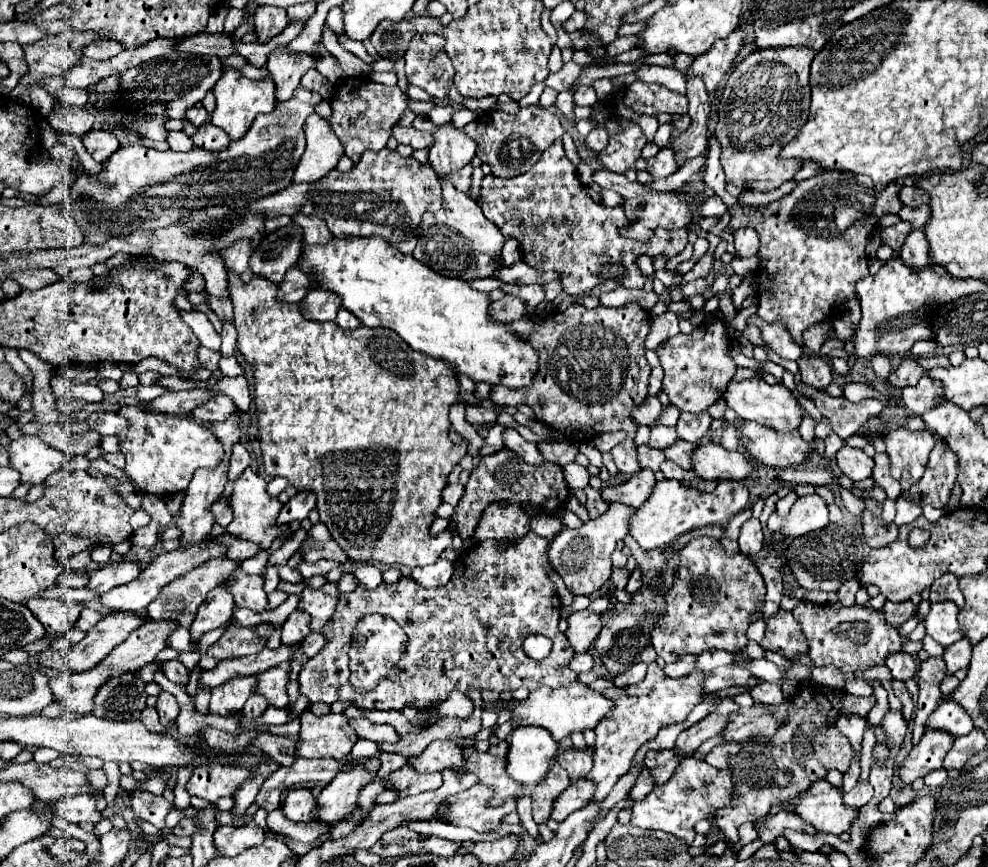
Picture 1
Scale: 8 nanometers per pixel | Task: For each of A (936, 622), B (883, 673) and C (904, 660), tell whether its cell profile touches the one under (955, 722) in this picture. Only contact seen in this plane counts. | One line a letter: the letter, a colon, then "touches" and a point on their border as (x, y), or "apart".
A: apart
B: apart
C: apart

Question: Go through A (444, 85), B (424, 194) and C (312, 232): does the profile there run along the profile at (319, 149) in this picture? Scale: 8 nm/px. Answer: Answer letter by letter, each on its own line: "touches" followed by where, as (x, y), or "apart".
A: apart
B: touches (314, 182)
C: apart

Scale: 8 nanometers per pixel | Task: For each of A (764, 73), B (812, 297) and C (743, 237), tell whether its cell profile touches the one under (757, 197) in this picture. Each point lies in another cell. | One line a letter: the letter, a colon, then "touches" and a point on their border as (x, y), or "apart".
A: touches (770, 189)
B: touches (780, 197)
C: apart

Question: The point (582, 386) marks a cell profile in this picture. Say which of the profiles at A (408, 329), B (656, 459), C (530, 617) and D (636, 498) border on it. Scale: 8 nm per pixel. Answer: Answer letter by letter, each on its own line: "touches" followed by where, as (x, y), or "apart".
A: touches (535, 374)
B: touches (638, 457)
C: apart
D: touches (634, 473)

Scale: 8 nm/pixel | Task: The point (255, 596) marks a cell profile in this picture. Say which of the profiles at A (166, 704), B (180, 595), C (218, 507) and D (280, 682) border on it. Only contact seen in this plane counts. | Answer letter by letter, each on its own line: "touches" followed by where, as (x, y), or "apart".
A: apart
B: touches (231, 573)
C: apart
D: apart

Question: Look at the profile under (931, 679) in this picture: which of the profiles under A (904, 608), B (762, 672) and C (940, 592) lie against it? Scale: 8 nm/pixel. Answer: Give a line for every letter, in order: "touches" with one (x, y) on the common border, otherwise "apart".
A: apart
B: apart
C: apart

